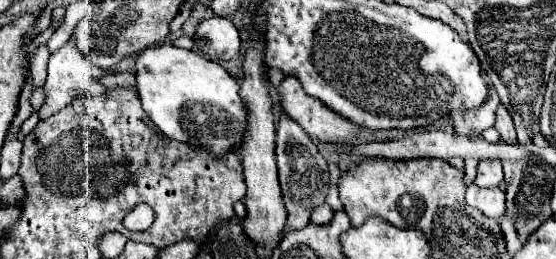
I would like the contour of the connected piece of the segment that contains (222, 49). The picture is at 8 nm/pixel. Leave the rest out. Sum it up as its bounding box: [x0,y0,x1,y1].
[195,16,241,60]

